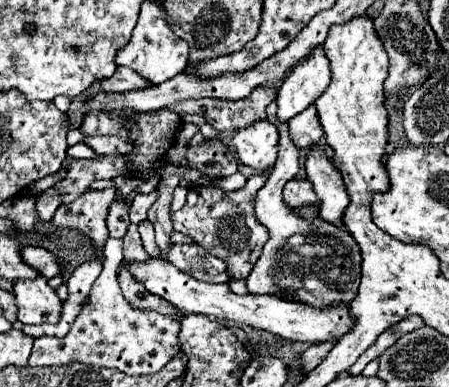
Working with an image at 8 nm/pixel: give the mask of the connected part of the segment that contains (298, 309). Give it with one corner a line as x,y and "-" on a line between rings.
151,259
151,261
133,261
133,263
121,263
127,265
131,275
143,283
143,287
149,293
155,293
157,297
163,297
167,303
175,305
183,315
205,315
211,319
219,321
229,321
237,325
249,325
253,329
263,329
269,331
277,337
289,339
289,341
307,341
307,343
321,343
321,341
337,341
343,337
351,327
353,319
349,317
349,307
339,305
339,307
325,307
325,309
315,309
303,303
287,301
281,297
273,295
235,295
231,293
227,283
203,283
193,279
191,275
179,271
175,265
163,259

